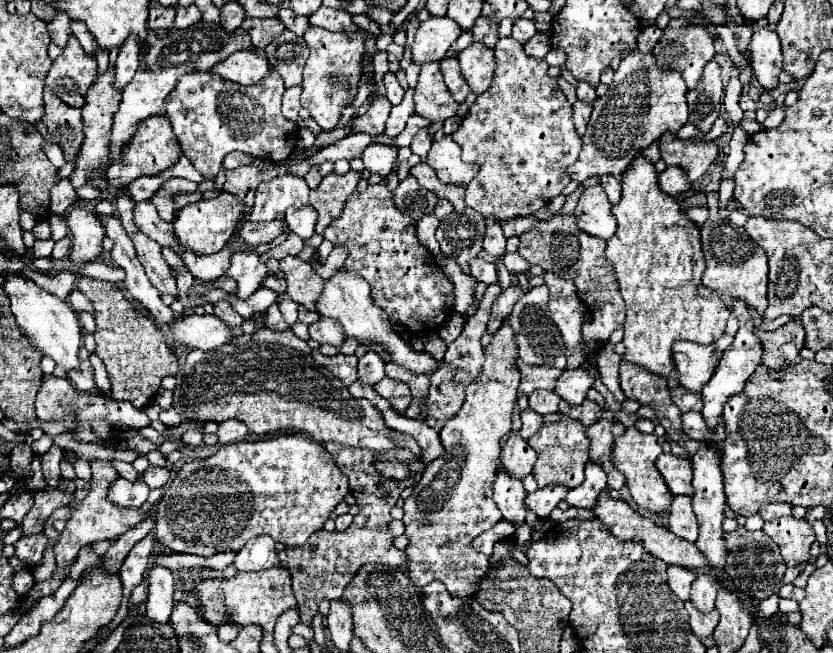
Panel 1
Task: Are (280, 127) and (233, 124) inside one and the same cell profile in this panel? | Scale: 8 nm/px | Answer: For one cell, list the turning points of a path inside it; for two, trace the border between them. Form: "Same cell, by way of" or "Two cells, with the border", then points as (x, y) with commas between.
Same cell, by way of (259, 124)

